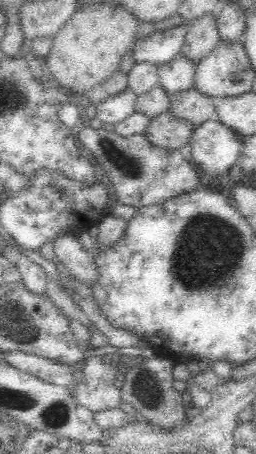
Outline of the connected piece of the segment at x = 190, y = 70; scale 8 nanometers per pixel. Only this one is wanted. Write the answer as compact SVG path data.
M180 50L174 58L159 65L159 82L169 94L190 88L195 84L196 69L197 62L190 60L184 51Z

